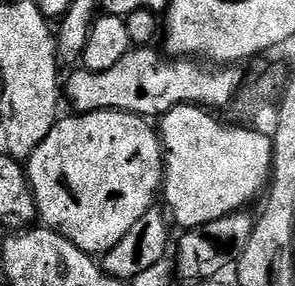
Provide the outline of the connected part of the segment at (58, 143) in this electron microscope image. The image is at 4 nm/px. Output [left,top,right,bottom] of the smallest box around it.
[26,112,166,254]

